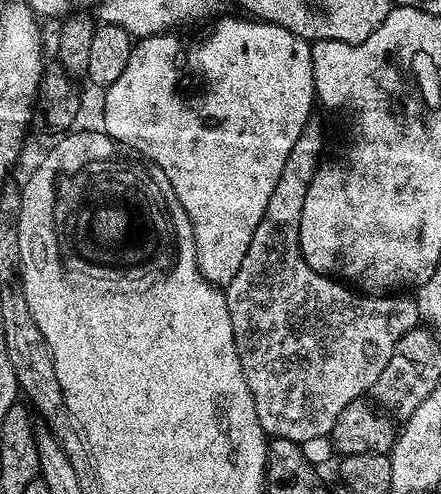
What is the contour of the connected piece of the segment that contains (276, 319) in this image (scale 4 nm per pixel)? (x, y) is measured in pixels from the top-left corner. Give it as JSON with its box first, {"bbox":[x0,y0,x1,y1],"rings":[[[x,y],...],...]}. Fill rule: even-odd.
{"bbox":[223,123,419,443],"rings":[[[316,123],[306,125],[299,139],[295,139],[287,163],[283,163],[283,175],[279,175],[279,183],[275,183],[275,191],[271,191],[265,217],[259,219],[259,227],[255,227],[255,235],[251,235],[251,247],[247,247],[247,256],[239,272],[223,289],[227,311],[231,315],[235,347],[247,387],[251,387],[251,399],[255,399],[259,423],[270,438],[282,437],[298,443],[329,437],[335,419],[339,419],[339,411],[343,411],[347,403],[362,400],[372,390],[379,375],[383,375],[383,367],[387,367],[387,359],[391,359],[391,351],[395,351],[395,343],[419,325],[412,296],[358,295],[340,280],[325,277],[307,267],[299,256],[296,236],[303,199],[313,178],[313,170],[326,152],[324,149],[324,131]],[[272,241],[277,244],[277,257],[273,257],[273,249],[269,246]]]}

